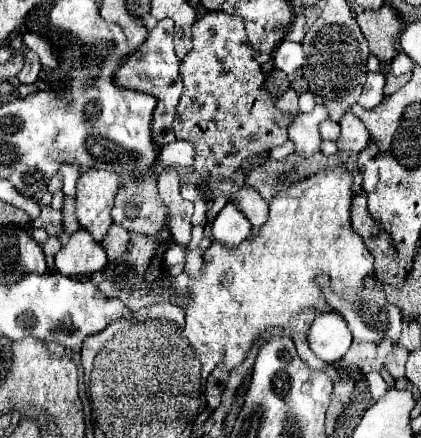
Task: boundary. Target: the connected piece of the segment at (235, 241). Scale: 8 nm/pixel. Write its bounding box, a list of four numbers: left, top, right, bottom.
[211,202,251,248]

